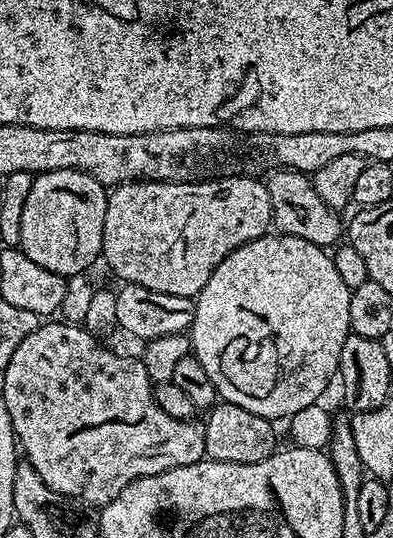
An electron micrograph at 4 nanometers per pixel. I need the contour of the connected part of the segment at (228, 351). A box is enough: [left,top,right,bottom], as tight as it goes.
[189,234,352,422]

